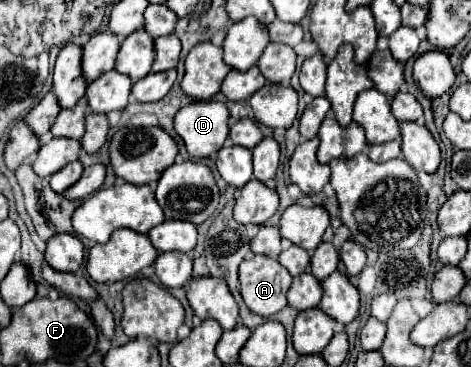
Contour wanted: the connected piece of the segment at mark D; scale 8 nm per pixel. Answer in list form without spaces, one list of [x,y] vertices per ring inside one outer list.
[[[194,101],[190,105],[184,105],[176,117],[174,117],[174,131],[182,137],[188,155],[194,159],[202,157],[214,157],[226,143],[228,137],[228,109],[224,103],[218,101]]]

